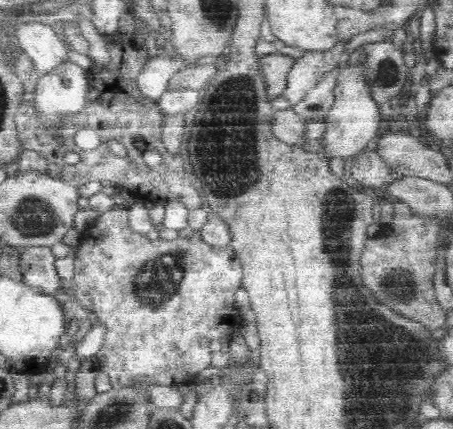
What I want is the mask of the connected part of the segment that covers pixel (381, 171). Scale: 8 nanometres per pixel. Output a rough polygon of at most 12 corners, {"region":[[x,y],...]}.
{"region":[[373,145],[355,155],[352,179],[370,187],[377,198],[381,185],[394,177]]}

